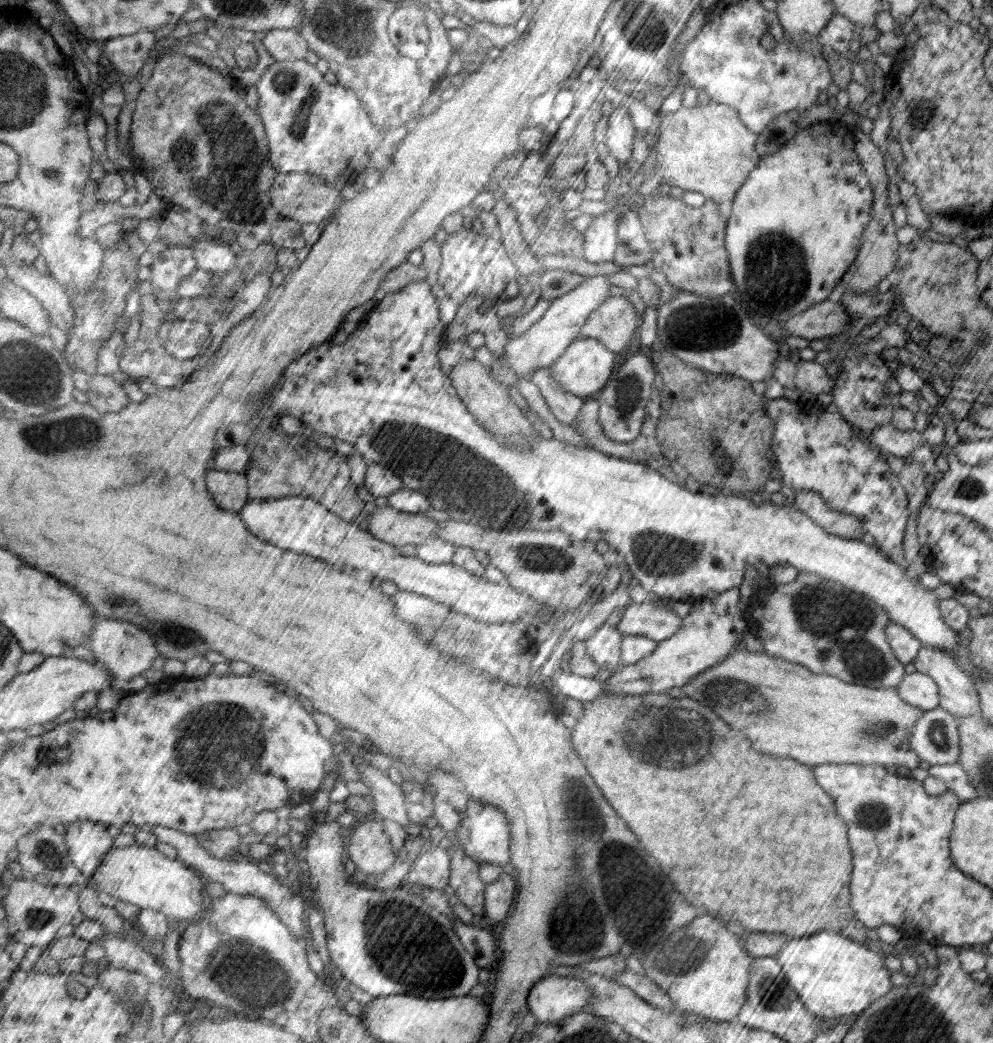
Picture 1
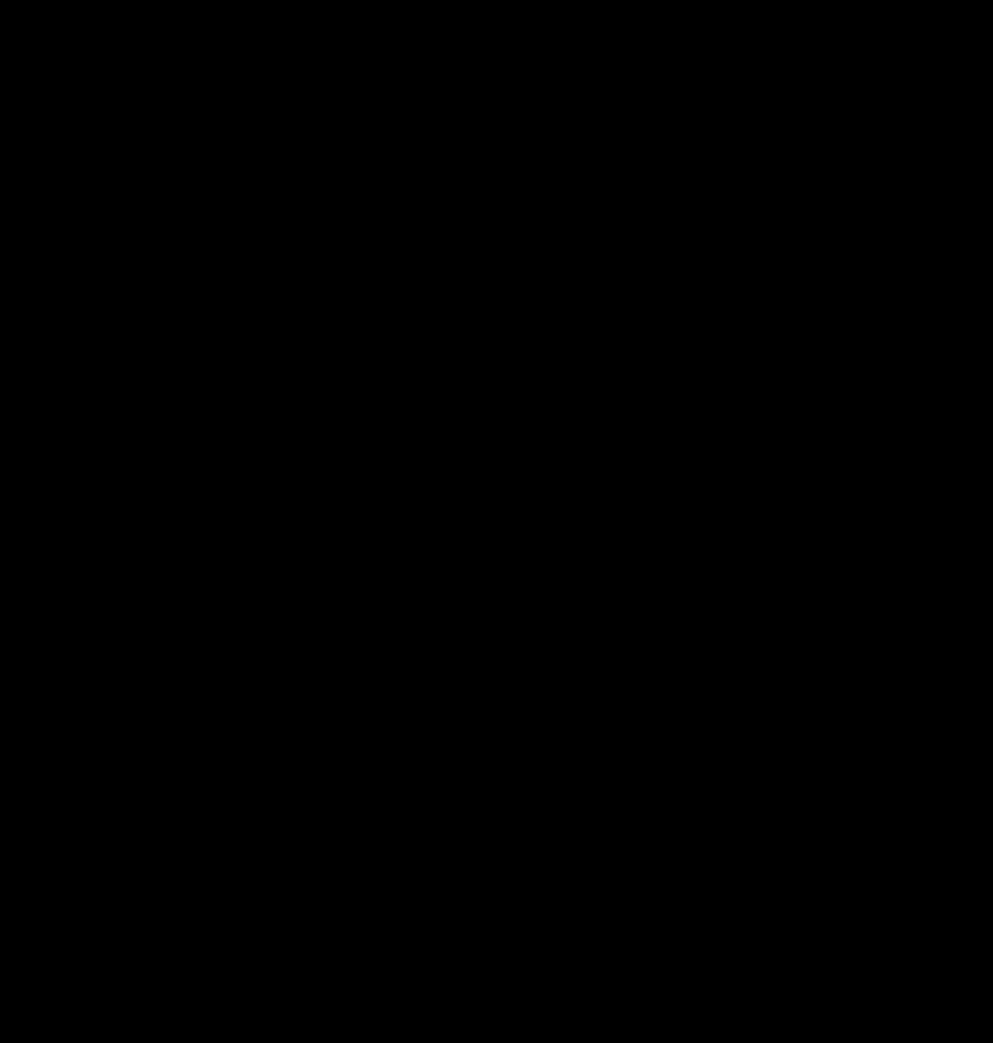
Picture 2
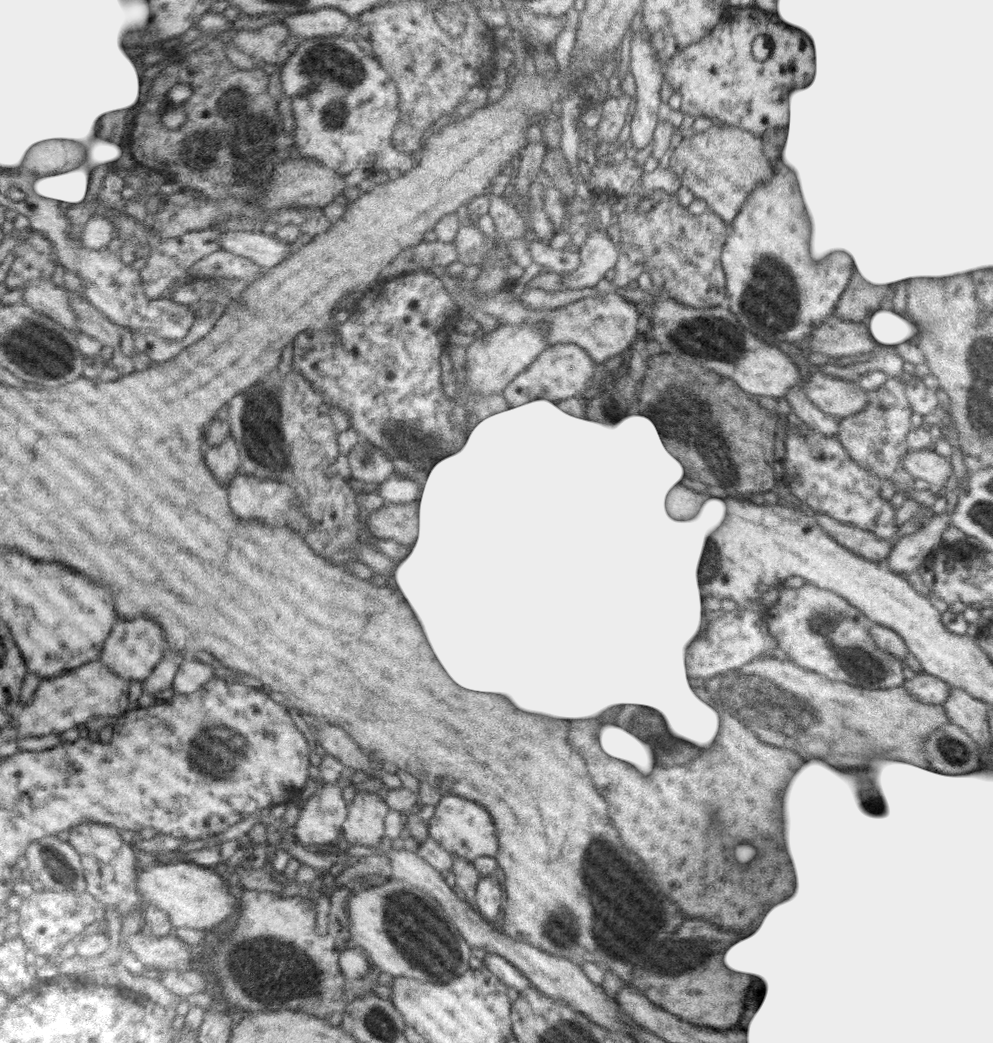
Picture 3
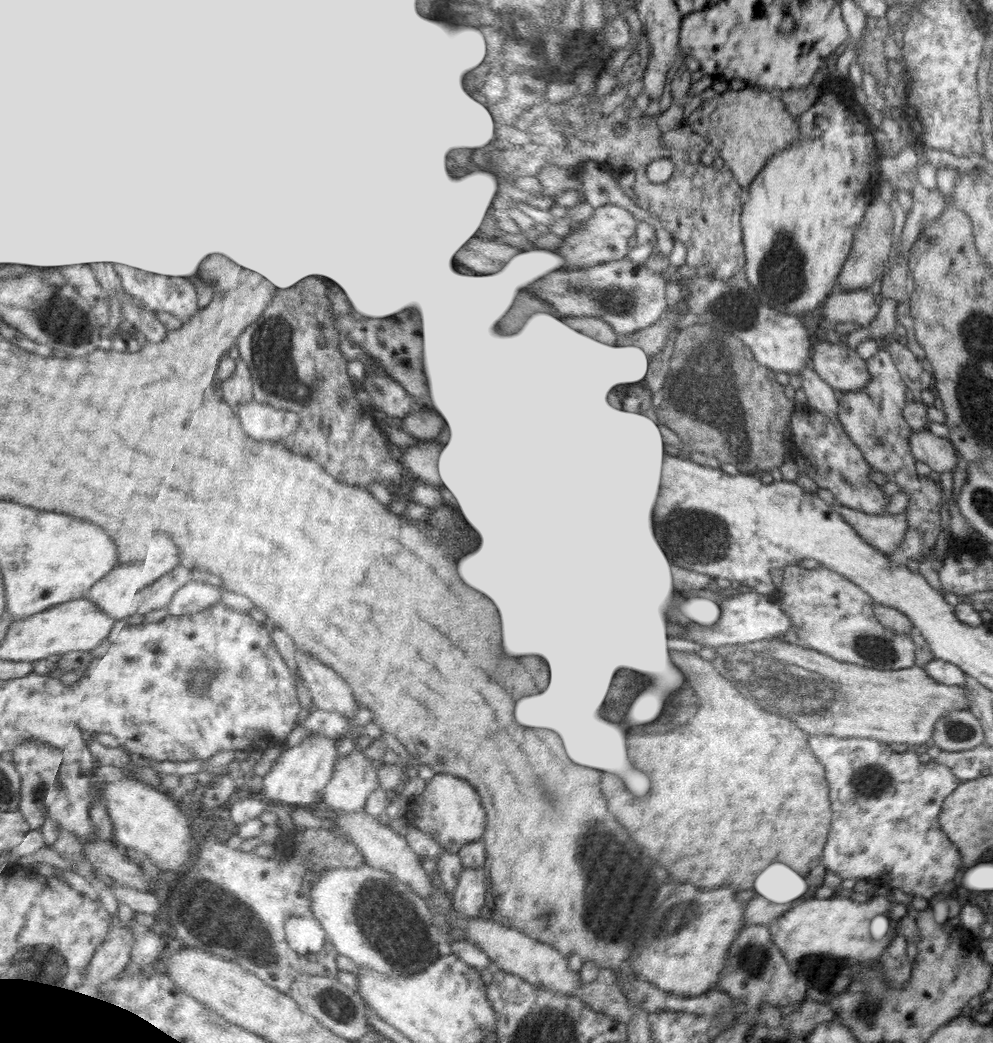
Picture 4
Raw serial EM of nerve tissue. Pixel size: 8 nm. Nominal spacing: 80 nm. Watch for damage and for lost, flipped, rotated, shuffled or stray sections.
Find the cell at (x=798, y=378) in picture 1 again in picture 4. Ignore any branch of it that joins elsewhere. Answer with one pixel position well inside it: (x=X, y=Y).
(x=838, y=367)

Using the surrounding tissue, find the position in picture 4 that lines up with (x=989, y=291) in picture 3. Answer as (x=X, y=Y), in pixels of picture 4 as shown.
(x=989, y=260)

